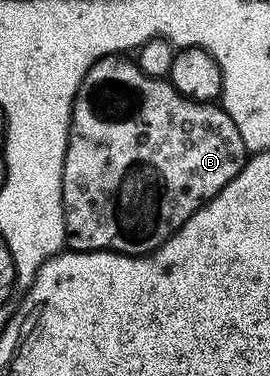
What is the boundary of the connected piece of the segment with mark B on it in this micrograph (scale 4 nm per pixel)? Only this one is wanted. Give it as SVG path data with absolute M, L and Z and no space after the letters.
M119 53L97 60L86 72L72 102L63 204L66 242L73 250L114 250L118 254L157 250L194 212L216 198L250 157L242 132L238 132L223 105L182 94L168 78L146 76L128 58Z

